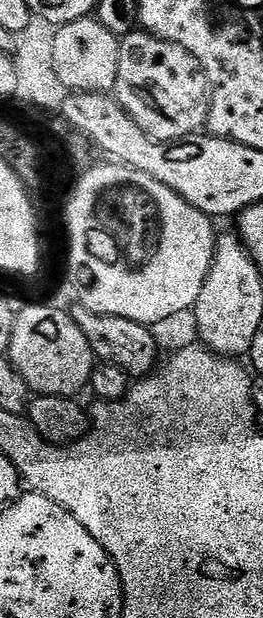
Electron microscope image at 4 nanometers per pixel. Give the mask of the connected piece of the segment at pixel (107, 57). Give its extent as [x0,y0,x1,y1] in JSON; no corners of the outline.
[55,16,120,94]

